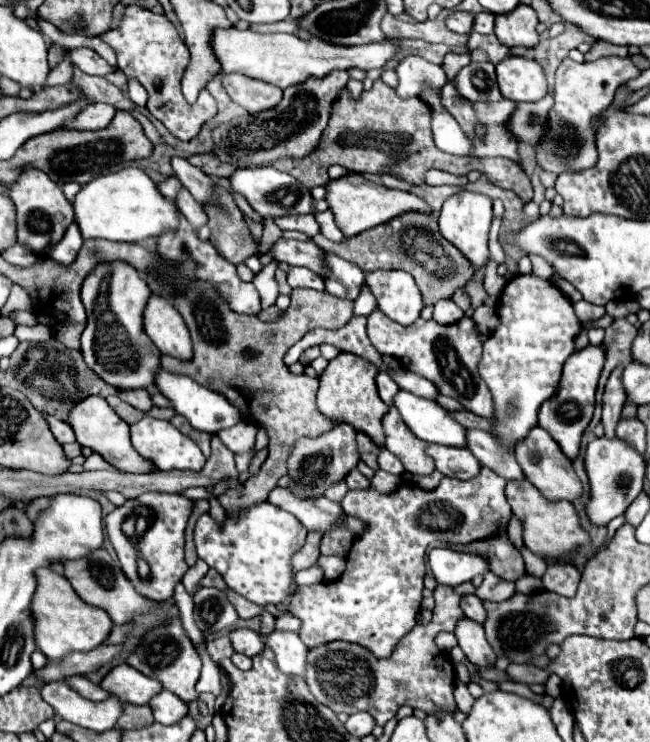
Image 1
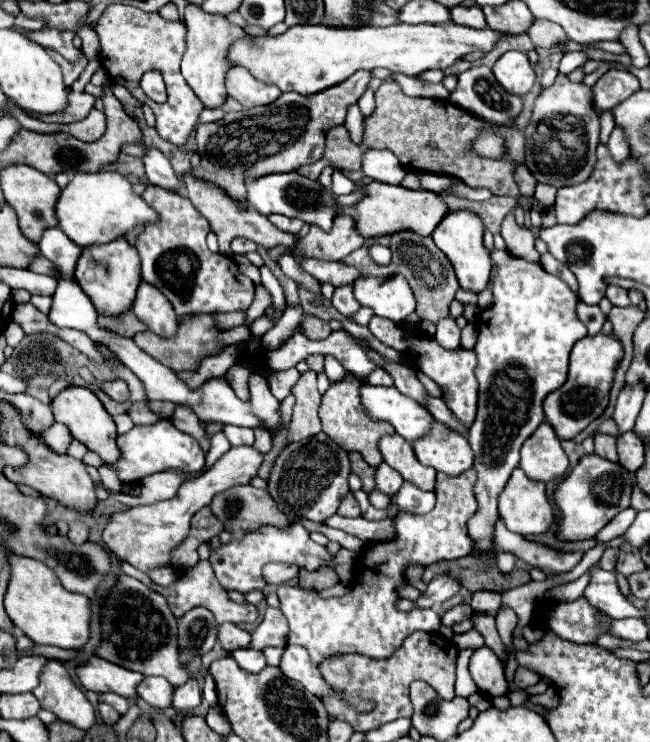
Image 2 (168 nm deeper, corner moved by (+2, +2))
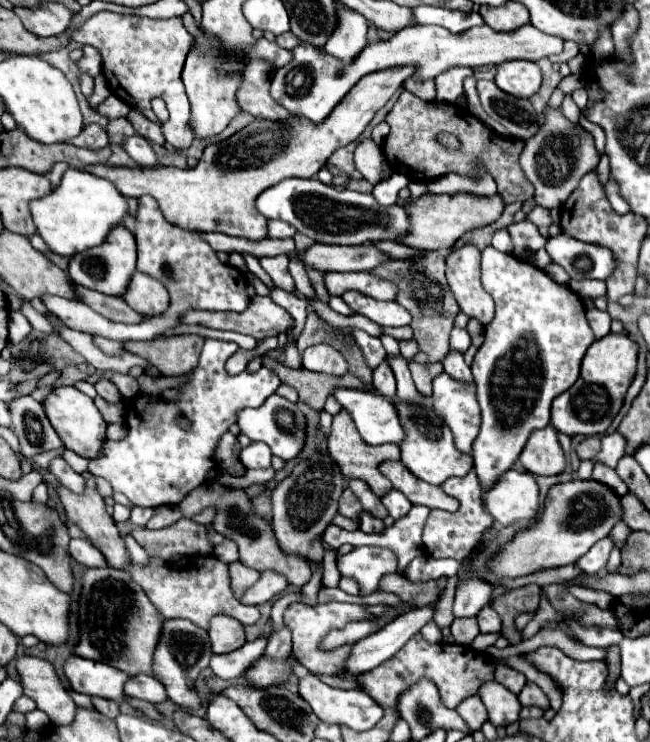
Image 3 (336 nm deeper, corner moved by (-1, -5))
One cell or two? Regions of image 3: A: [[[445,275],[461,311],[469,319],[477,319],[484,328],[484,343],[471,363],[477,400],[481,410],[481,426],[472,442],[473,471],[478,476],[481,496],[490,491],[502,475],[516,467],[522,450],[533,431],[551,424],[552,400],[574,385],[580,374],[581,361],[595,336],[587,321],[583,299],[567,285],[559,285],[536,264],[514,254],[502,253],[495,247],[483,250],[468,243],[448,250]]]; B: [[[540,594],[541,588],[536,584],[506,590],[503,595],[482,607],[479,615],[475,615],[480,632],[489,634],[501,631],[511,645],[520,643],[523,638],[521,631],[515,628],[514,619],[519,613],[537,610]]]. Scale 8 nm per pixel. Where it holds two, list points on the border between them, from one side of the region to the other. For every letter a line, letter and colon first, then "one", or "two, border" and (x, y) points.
A: two, border (481, 250), (479, 280), (481, 286), (492, 297), (494, 304), (493, 316), (483, 326)
B: two, border (489, 603), (489, 606), (501, 621), (501, 630)

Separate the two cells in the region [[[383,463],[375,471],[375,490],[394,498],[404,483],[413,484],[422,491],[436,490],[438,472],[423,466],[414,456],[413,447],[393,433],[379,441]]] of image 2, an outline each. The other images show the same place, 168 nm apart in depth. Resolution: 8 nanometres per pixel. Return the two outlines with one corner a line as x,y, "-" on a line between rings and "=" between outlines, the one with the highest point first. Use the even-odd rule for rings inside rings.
393,433
381,438
378,447
383,463
399,472
404,483
413,484
422,491
436,490
438,472
431,467
423,466
417,460
413,447
407,440
=
384,463
377,467
374,479
375,490
390,498
394,498
400,491
401,485
404,484
401,474

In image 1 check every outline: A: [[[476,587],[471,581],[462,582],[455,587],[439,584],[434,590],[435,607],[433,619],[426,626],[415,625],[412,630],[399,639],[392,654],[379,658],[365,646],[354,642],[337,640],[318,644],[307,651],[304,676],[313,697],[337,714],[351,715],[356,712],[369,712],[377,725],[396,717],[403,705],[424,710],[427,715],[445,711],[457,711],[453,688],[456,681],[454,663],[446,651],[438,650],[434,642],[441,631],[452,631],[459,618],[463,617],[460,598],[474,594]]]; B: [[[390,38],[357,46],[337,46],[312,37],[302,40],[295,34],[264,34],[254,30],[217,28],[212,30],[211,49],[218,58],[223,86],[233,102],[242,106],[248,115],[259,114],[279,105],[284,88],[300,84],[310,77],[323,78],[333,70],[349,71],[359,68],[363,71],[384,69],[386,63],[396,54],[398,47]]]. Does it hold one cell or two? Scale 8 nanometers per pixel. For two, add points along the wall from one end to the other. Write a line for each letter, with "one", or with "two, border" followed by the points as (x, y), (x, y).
A: one
B: two, border (224, 74), (230, 72), (242, 73), (283, 89)

